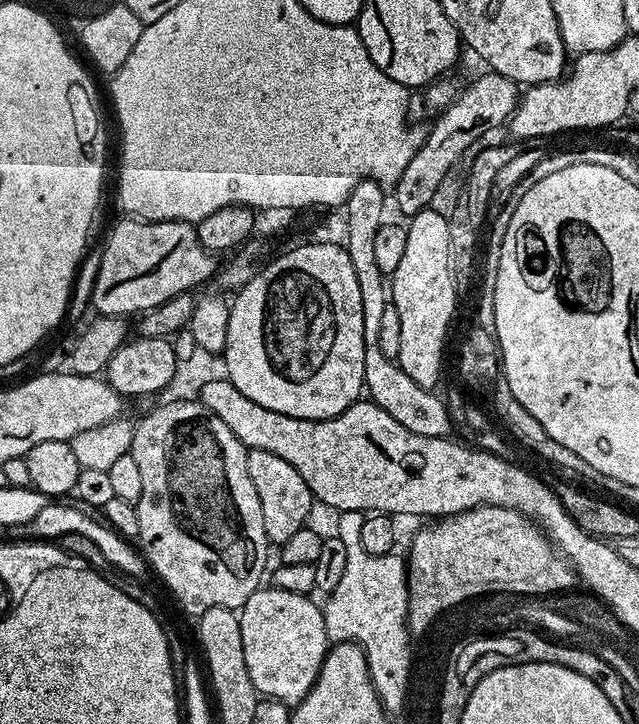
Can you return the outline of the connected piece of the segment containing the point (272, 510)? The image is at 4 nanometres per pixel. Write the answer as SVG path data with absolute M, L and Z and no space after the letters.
M248 449L246 471L250 474L250 482L254 482L254 490L262 506L262 526L266 526L269 545L284 544L286 538L305 528L307 515L310 514L314 501L310 486L302 482L302 474L298 474L298 470L290 466L290 462L278 458L278 454L270 454L270 450Z

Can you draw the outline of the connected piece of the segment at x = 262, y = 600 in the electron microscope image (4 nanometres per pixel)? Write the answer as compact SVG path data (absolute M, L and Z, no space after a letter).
M261 586L257 588L254 594L250 594L250 598L246 598L246 602L238 610L238 615L240 618L240 629L242 630L242 654L246 654L246 674L250 674L250 682L256 687L257 693L259 693L261 697L277 700L289 706L301 704L306 698L306 694L310 694L310 690L314 686L314 682L322 670L322 662L326 658L326 654L330 647L321 605L319 603L315 604L312 598L308 596L290 594L290 590L278 590L271 586Z

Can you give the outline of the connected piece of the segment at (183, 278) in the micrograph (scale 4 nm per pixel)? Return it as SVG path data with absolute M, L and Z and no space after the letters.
M124 218L112 228L108 241L104 244L104 253L100 256L100 269L96 272L96 285L92 288L92 304L102 316L135 317L159 308L170 298L191 293L191 288L204 284L218 272L217 257L207 252L198 242L198 234L193 225L185 220L141 220Z

